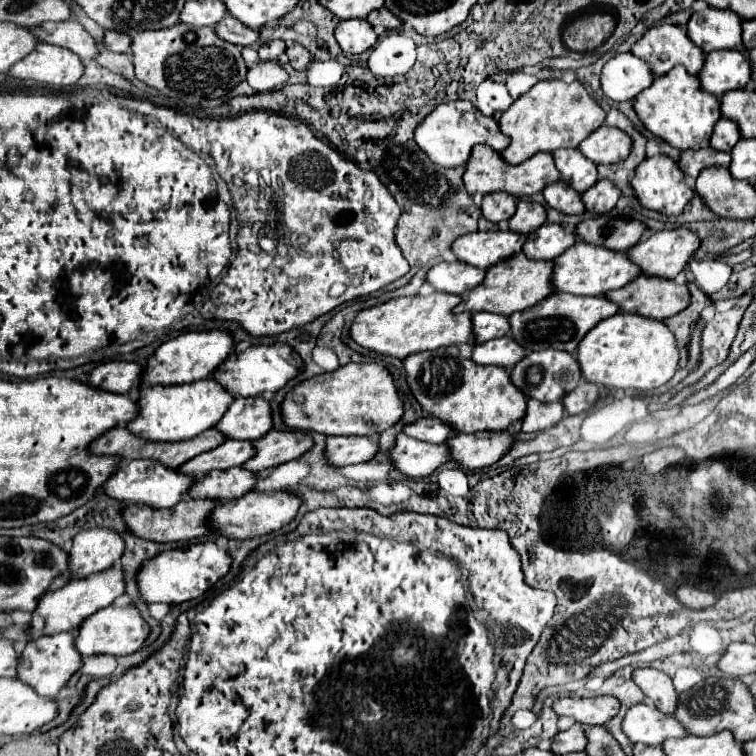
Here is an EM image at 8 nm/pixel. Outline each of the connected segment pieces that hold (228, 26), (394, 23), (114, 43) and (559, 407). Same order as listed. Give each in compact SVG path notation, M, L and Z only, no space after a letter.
M226 15L214 27L214 31L218 33L218 37L222 37L222 41L230 41L232 45L240 45L240 47L250 47L250 45L254 45L258 41L258 31L248 29L246 25L242 25L232 15Z
M386 7L370 13L370 15L366 17L366 21L368 21L372 27L384 27L384 29L398 29L398 27L402 25L402 21L400 21L396 15L392 15Z
M106 31L102 45L112 53L126 53L130 49L130 37L116 31Z
M528 399L528 409L526 417L522 419L522 431L544 431L554 427L556 423L562 421L566 415L562 403L552 403L552 405L542 405L540 401L530 401Z

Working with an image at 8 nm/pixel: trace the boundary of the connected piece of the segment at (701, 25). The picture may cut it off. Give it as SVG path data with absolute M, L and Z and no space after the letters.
M714 9L692 13L688 21L688 37L704 51L716 49L744 49L742 19L730 9Z

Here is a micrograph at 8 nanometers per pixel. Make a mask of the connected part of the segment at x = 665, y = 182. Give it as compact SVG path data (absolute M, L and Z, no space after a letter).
M668 155L644 159L636 169L632 187L644 207L666 215L680 215L694 197L694 191L686 185L684 173Z

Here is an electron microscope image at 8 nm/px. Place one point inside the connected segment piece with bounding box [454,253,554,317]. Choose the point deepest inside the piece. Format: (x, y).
(517, 283)

